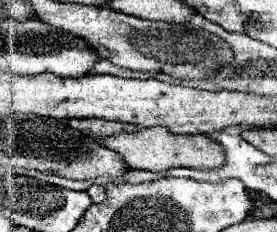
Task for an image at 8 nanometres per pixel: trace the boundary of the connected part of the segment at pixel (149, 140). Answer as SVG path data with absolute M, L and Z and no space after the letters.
M148 127L132 133L118 133L100 139L100 143L118 155L122 155L124 163L132 169L148 169L148 171L166 171L172 167L194 167L194 169L216 169L224 163L224 151L220 145L212 141L208 135L176 135L166 127Z

